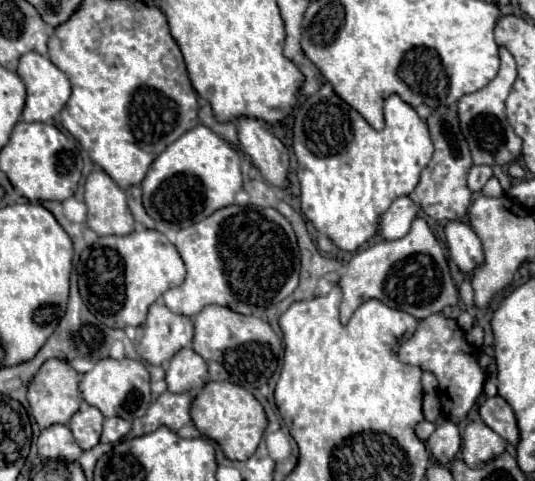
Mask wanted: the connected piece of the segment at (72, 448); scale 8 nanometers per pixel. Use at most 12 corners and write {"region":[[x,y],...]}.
{"region":[[50,426],[38,438],[38,454],[76,462],[82,448],[68,426]]}

